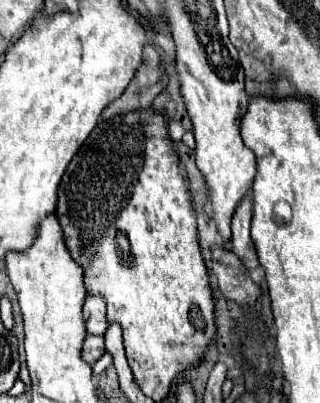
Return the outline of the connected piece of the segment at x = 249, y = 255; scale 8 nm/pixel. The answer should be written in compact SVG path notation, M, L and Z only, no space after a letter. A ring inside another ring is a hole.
M250 195L244 197L244 201L238 205L234 217L232 217L232 251L244 261L246 267L258 267L256 247L252 245L250 237L250 223L252 223L252 199Z

